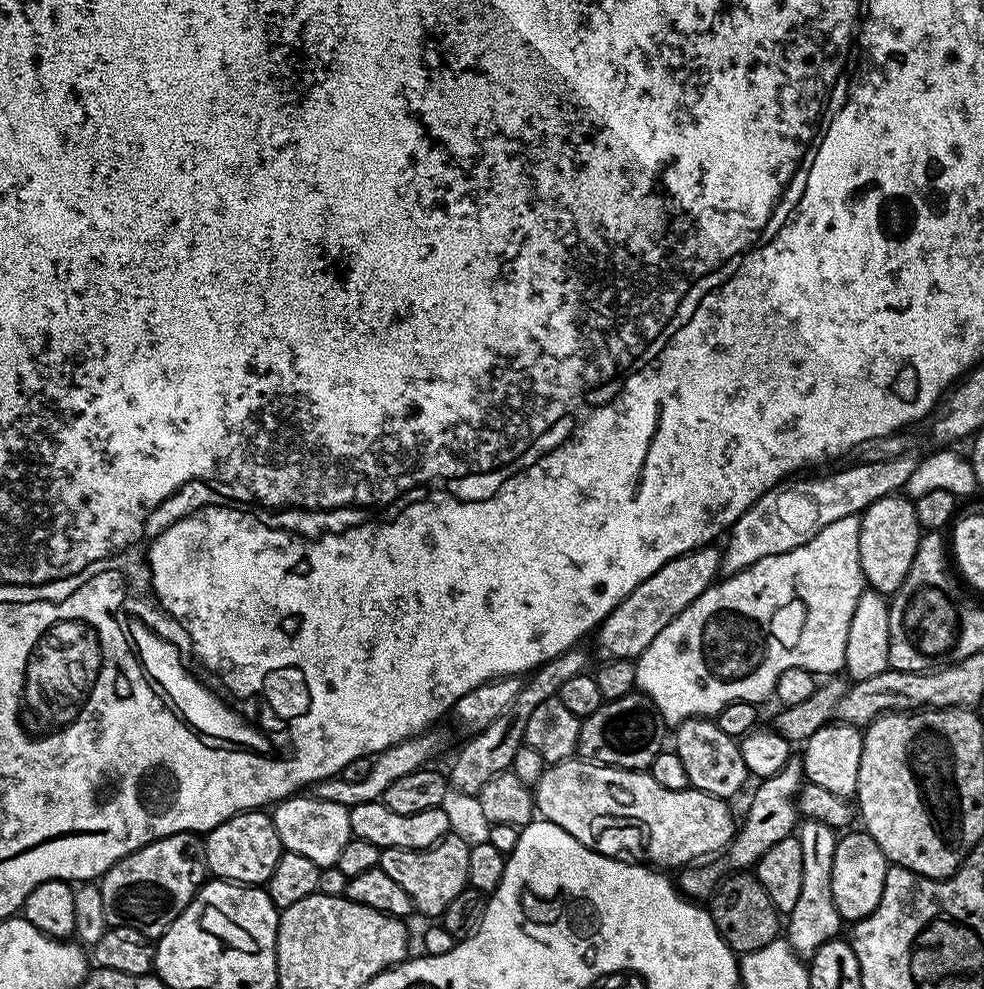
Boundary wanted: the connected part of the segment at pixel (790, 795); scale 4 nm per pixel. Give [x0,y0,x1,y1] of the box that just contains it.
[678,754,805,902]

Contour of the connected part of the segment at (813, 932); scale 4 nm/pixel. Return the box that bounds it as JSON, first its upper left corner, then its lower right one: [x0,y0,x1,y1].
[786,819,842,958]

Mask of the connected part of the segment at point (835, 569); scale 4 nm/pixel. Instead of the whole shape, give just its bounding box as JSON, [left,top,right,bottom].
[635,516,866,726]

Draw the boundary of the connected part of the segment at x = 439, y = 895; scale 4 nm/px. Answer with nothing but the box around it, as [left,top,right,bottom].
[378,834,470,918]

